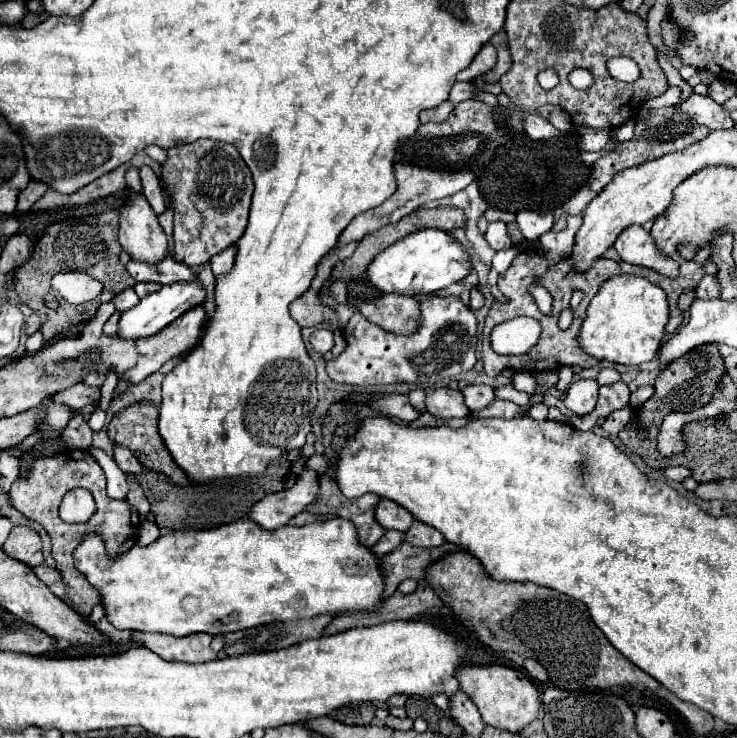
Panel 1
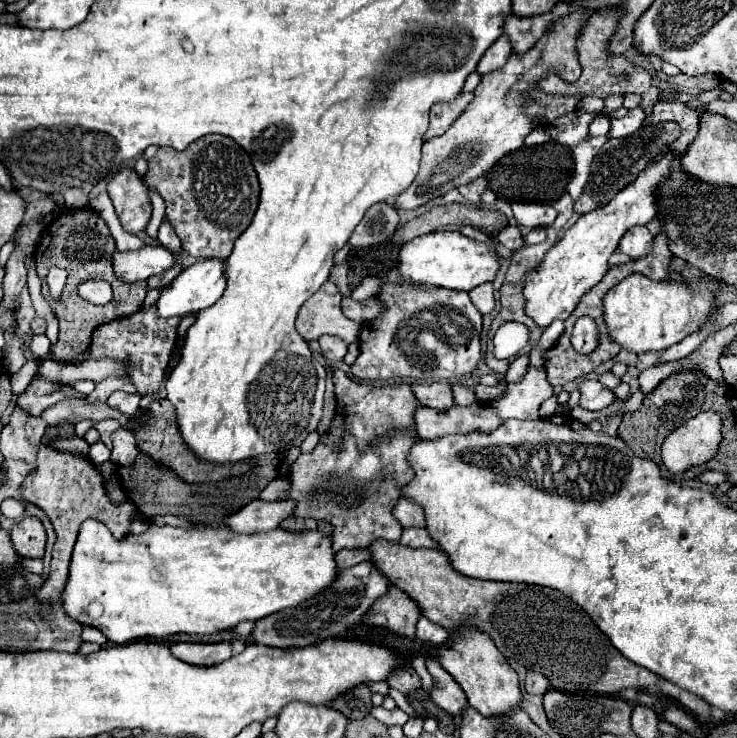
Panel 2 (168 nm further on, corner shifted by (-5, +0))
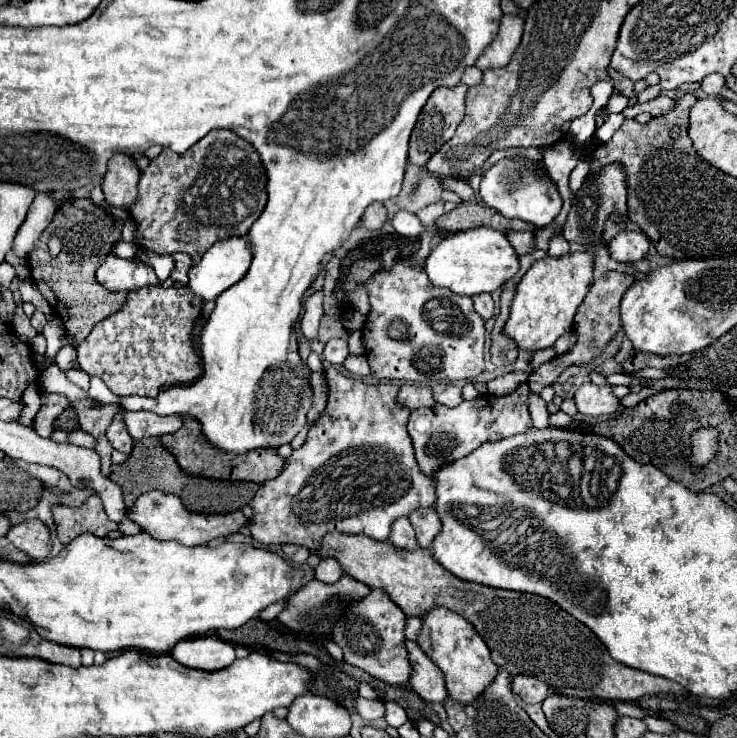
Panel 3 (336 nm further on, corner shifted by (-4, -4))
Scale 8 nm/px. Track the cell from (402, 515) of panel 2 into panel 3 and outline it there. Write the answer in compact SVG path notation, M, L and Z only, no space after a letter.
M418 507L416 511L410 513L408 519L416 531L418 545L422 549L428 549L432 545L434 533L440 531L440 523L438 523L438 515L436 515L434 507Z

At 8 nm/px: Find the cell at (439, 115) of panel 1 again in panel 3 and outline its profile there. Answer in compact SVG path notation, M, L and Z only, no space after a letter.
M458 83L458 87L440 87L434 91L422 109L422 115L418 117L418 123L414 127L414 135L410 137L410 163L426 163L446 141L452 139L458 123L464 119L464 107L466 107L466 91L468 87L464 83Z

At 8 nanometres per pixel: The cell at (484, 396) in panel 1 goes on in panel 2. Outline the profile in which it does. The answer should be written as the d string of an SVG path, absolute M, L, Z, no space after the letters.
M451 385L451 391L453 391L453 399L457 405L471 405L475 403L475 391L473 387L465 387L465 385Z

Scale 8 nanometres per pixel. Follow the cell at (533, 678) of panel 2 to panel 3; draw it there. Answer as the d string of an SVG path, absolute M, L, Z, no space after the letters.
M518 675L512 679L514 693L520 695L524 703L542 703L548 697L548 687L540 679Z

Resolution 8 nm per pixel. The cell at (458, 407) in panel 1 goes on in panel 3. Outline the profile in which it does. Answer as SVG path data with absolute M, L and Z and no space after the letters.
M402 385L398 393L398 403L418 409L418 407L434 407L434 397L430 387L420 387L420 385Z

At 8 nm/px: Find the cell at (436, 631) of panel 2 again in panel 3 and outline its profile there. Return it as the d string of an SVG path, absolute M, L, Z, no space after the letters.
M410 617L410 619L408 619L408 623L406 623L406 637L408 637L410 641L418 641L420 629L422 629L422 619Z

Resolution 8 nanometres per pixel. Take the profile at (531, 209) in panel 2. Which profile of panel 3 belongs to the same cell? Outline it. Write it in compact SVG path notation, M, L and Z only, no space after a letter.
M534 163L534 171L530 171L530 175L534 175L534 179L516 179L514 181L512 179L514 175L510 175L510 171L506 171L506 167L490 167L484 173L484 179L480 183L480 197L484 199L486 205L490 205L492 209L498 209L504 217L522 219L526 223L532 223L534 227L546 227L560 213L562 199L556 191L556 185L544 173L542 163Z

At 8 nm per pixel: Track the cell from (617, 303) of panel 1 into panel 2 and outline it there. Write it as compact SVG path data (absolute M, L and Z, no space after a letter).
M629 275L605 295L603 317L611 339L621 347L637 355L647 351L663 351L709 323L709 317L717 311L715 293L719 289L721 283L717 279L709 279L707 275L703 275L697 283L651 281L645 275Z

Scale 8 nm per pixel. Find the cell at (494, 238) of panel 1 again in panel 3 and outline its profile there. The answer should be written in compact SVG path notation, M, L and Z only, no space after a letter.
M510 231L506 233L506 239L510 241L510 245L518 255L530 253L534 249L534 233L530 231Z

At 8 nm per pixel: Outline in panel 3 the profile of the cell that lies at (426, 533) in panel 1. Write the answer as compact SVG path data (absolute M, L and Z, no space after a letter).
M402 517L402 519L398 519L398 523L394 523L392 533L390 533L390 543L400 547L400 549L408 549L408 551L420 549L418 541L416 541L416 535L414 535L414 529L410 527L408 517Z

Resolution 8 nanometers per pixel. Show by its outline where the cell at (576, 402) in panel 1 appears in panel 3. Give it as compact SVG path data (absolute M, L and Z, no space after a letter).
M615 373L607 377L604 387L598 387L594 383L586 383L582 387L578 387L576 393L574 393L578 411L584 413L584 415L594 415L594 417L614 413L618 409L618 405L620 405L618 399L612 395L612 388L616 385L632 387L634 377L624 375L624 373Z

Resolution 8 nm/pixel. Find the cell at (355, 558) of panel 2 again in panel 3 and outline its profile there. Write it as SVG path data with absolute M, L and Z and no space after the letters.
M330 557L330 559L322 559L318 563L318 567L314 569L314 575L318 579L324 579L326 583L334 583L334 581L338 581L344 575L344 569L338 567L338 559Z

